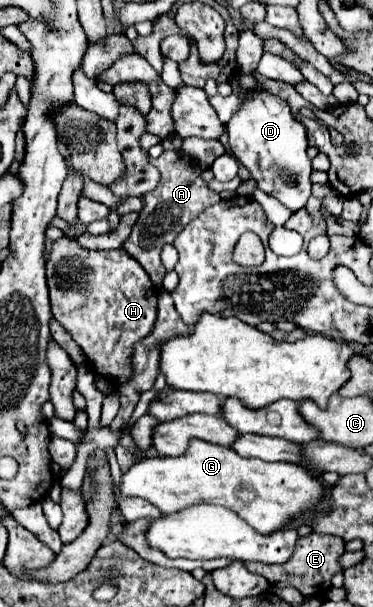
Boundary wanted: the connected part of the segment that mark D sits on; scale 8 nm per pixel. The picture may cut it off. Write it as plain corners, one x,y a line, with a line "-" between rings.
229,80
229,84
233,90
241,90
245,94
241,110
227,124
231,152
251,172
263,192
277,198
291,212
305,208
311,196
311,160
307,156
307,136
303,124
293,120
291,108
277,96
243,90
237,80

